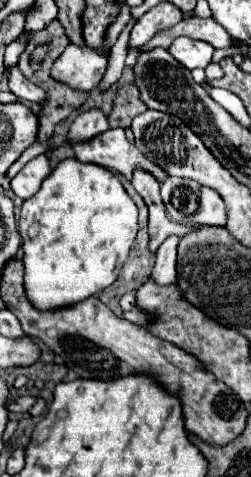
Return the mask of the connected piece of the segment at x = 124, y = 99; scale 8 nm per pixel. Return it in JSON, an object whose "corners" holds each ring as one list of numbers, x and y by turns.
{"corners":[[130,82,130,84,118,86,112,112,106,118,108,118,110,128,128,128,132,118,146,110,148,110,148,106,140,100,140,90,138,90,136,82]]}

